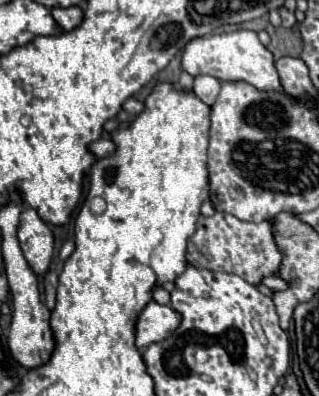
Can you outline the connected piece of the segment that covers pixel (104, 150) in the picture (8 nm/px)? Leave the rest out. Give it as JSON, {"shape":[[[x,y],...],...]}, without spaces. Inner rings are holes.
{"shape":[[[103,138],[103,140],[97,140],[91,144],[91,152],[97,156],[97,158],[105,158],[105,156],[111,156],[115,152],[115,142],[111,142],[109,138]]]}

